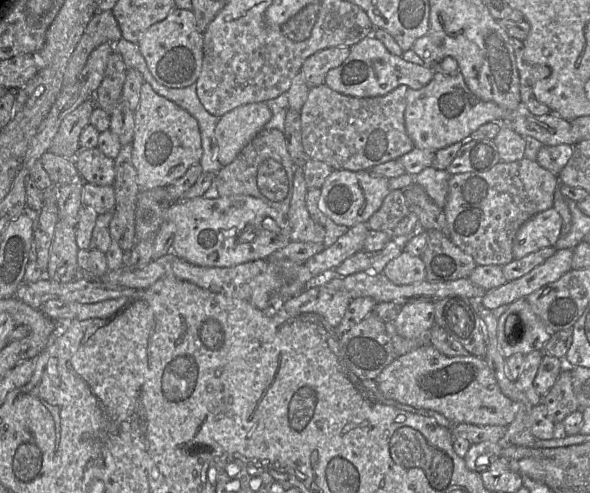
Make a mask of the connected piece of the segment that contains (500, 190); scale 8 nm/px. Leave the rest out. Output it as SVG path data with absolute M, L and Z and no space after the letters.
M526 158L509 163L500 161L487 171L451 175L447 201L443 208L448 236L454 245L472 256L479 266L508 264L514 259L513 241L518 230L534 215L553 207L554 191L559 183L558 176L536 161Z

